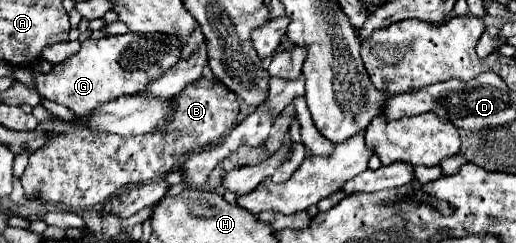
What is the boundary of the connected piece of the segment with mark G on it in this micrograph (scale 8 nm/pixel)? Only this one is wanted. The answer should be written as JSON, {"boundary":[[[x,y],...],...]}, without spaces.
{"boundary":[[[127,32],[121,36],[107,36],[107,38],[99,38],[99,40],[89,38],[81,44],[81,50],[77,54],[73,54],[59,66],[53,66],[51,72],[35,74],[35,86],[43,98],[67,106],[77,116],[87,116],[101,102],[109,102],[123,94],[137,94],[141,90],[145,90],[145,86],[151,80],[157,80],[165,70],[169,70],[179,60],[179,54],[181,54],[181,50],[177,46],[177,38],[169,38],[167,34]]]}

